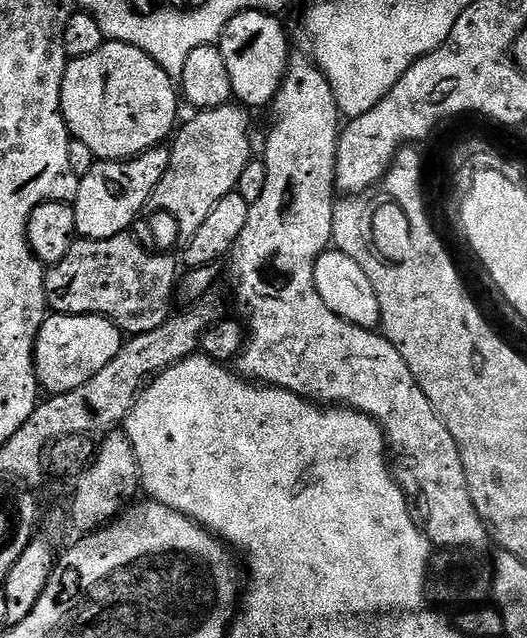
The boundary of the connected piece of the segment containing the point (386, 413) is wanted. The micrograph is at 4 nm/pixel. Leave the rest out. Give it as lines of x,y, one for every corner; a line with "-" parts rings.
306,50
299,51
290,56
289,70
287,76
283,79
281,89
275,95
273,110
275,110
275,128
267,135
267,148
261,152
263,164
267,166
267,176
265,177
265,190
257,201
251,204
249,209
249,221
245,221
245,229
241,229
241,237
235,243
235,250
230,256
231,275
235,278
235,299
243,303
243,311
247,314
245,318
245,327
249,334
246,336
243,344
243,350
238,356
237,371
242,378
248,381
254,381
259,385
268,387
280,387
286,391
291,391
294,395
301,396
302,399
318,401
323,405
342,405
344,408
352,411
360,411
379,424
387,441
390,454
393,456
393,474
399,481
399,486
413,500
416,508
423,507
423,519
425,524
425,534
432,544
439,549
479,549
482,543
489,539
489,528
484,523
483,518
477,513
477,509
471,500
469,485
467,484
467,474
461,461
461,453
449,433
449,429
441,421
441,417
433,409
429,397
421,393
421,385
413,377
409,365
405,365
405,357
397,353
394,345
388,341
378,330
370,327
358,327
333,313
325,301
321,301
321,293
317,293
315,284
315,261
332,246
333,240
333,213
337,202
337,188
335,185
335,158
339,156
339,132
341,130
341,116
339,107
335,104
335,94
329,85
329,81
323,76
323,70
317,66
314,58

